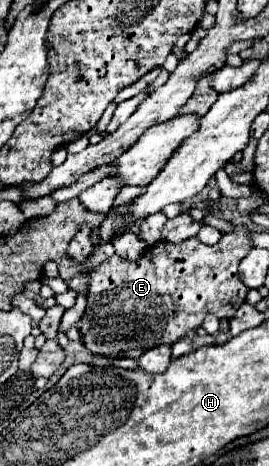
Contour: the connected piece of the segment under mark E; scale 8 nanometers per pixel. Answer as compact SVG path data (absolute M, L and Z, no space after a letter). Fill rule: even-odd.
M237 225L231 233L223 235L217 245L209 247L201 243L197 237L191 237L183 243L157 243L143 253L137 263L123 261L119 255L111 255L105 259L93 273L91 285L87 293L87 311L79 321L79 331L85 347L91 353L99 353L103 357L131 357L137 359L141 351L151 349L159 343L175 343L187 331L197 329L203 321L205 313L215 313L219 319L231 317L239 305L245 303L247 287L239 279L239 263L251 251L251 231L245 225Z

